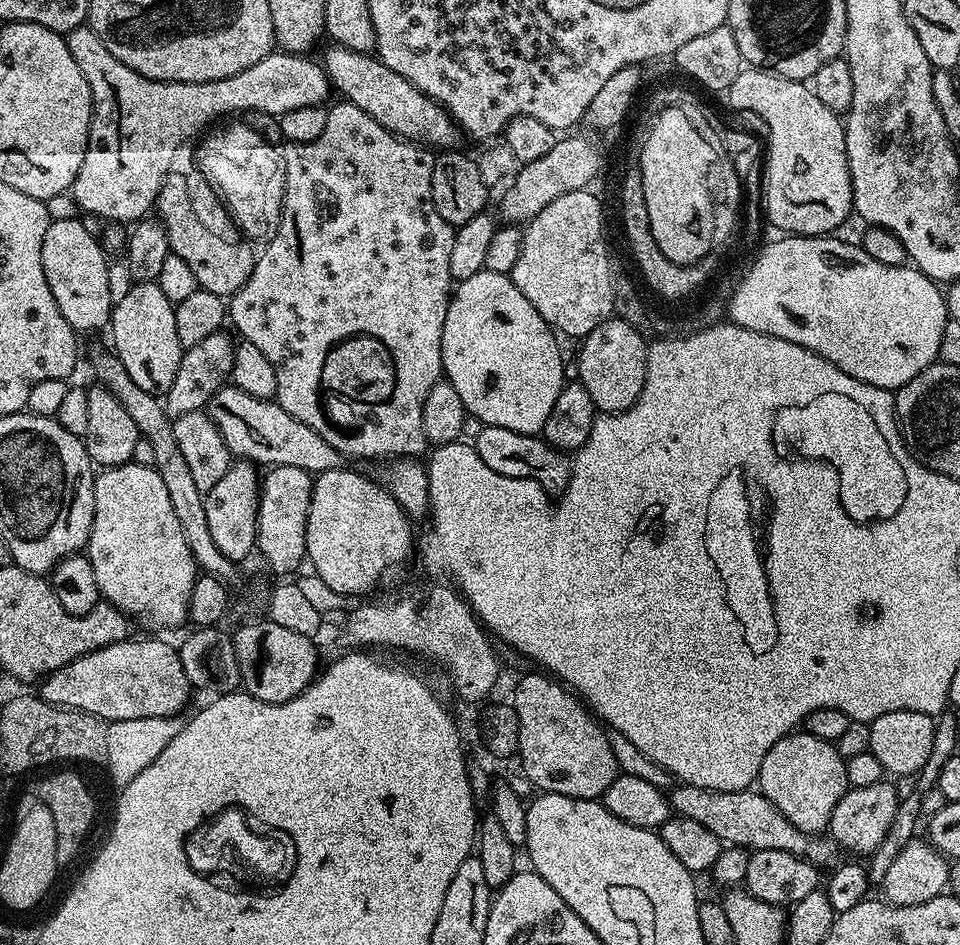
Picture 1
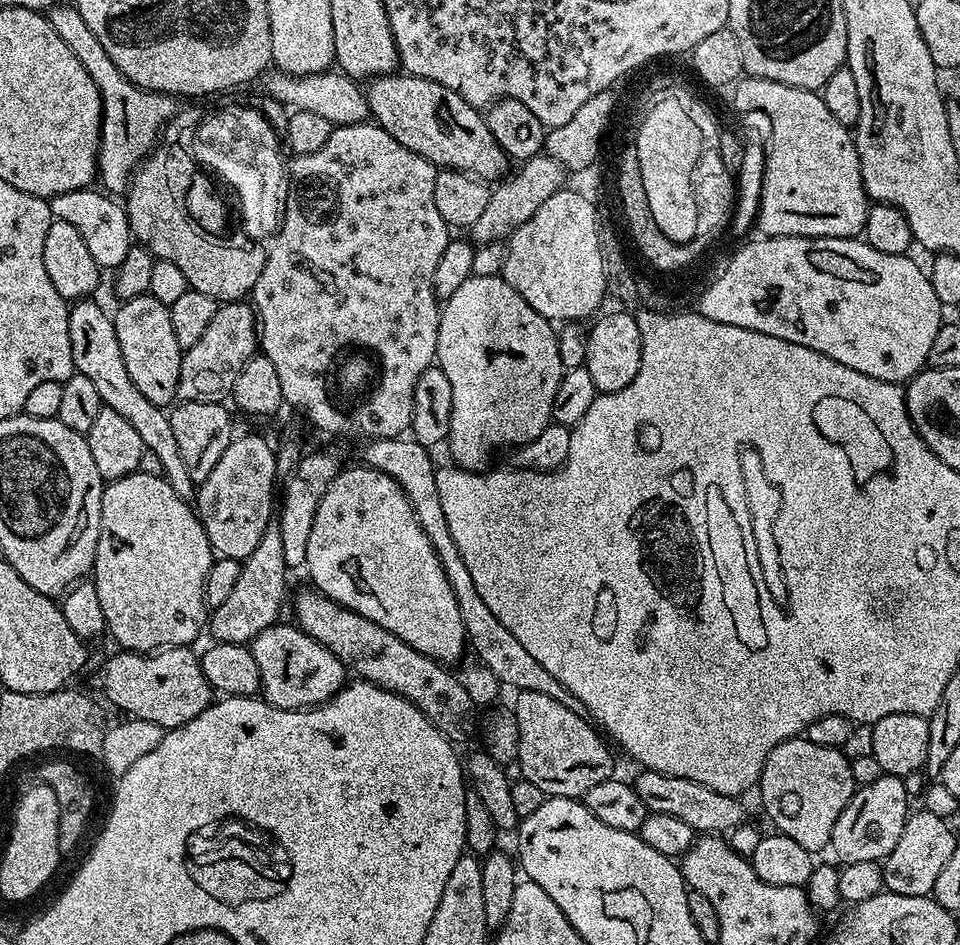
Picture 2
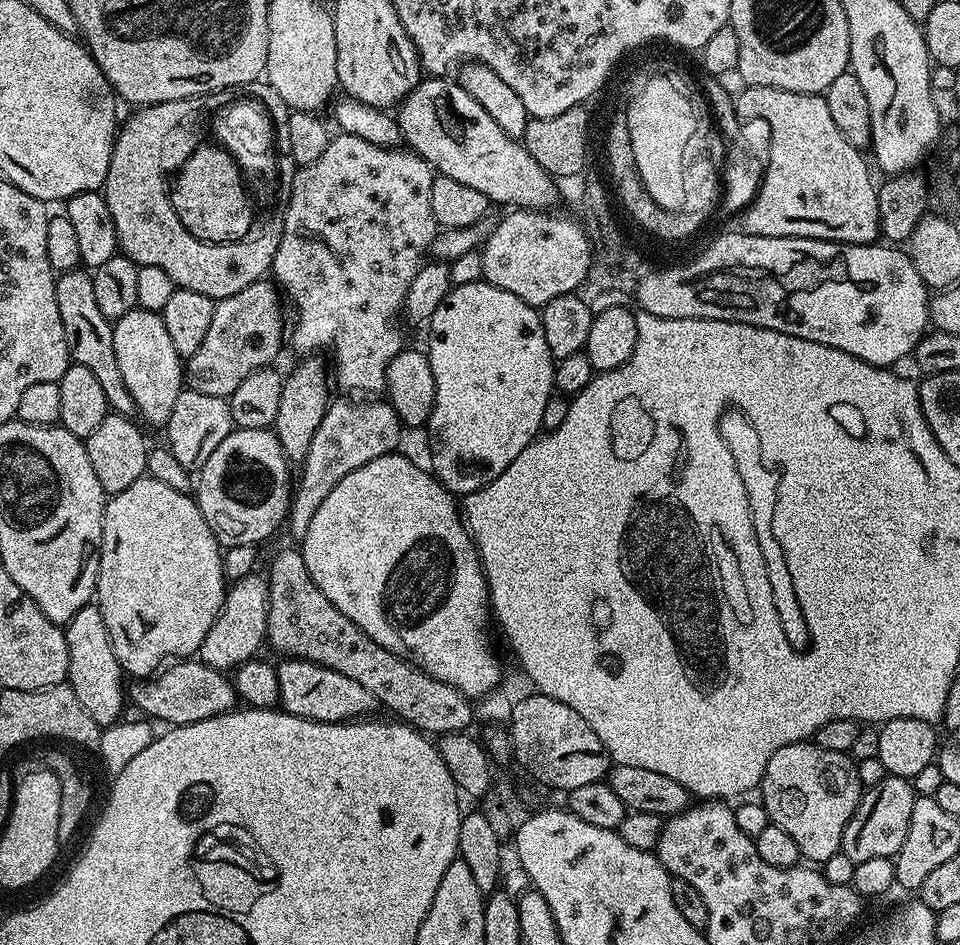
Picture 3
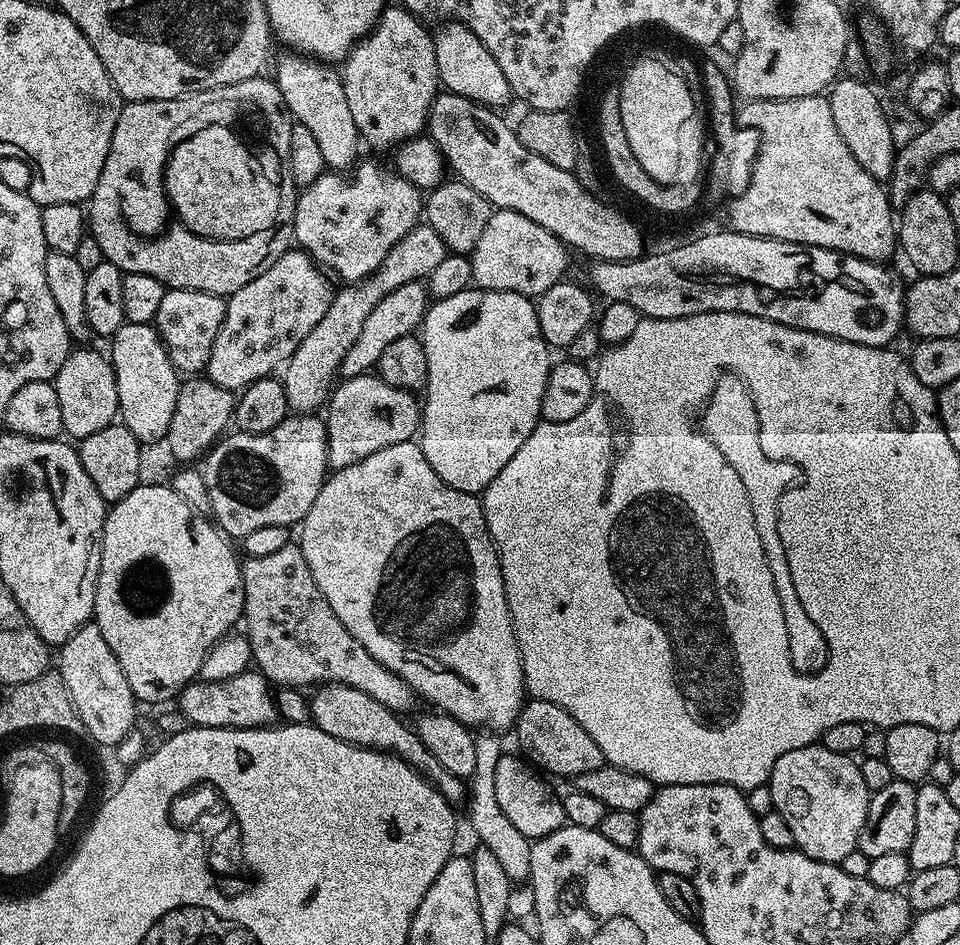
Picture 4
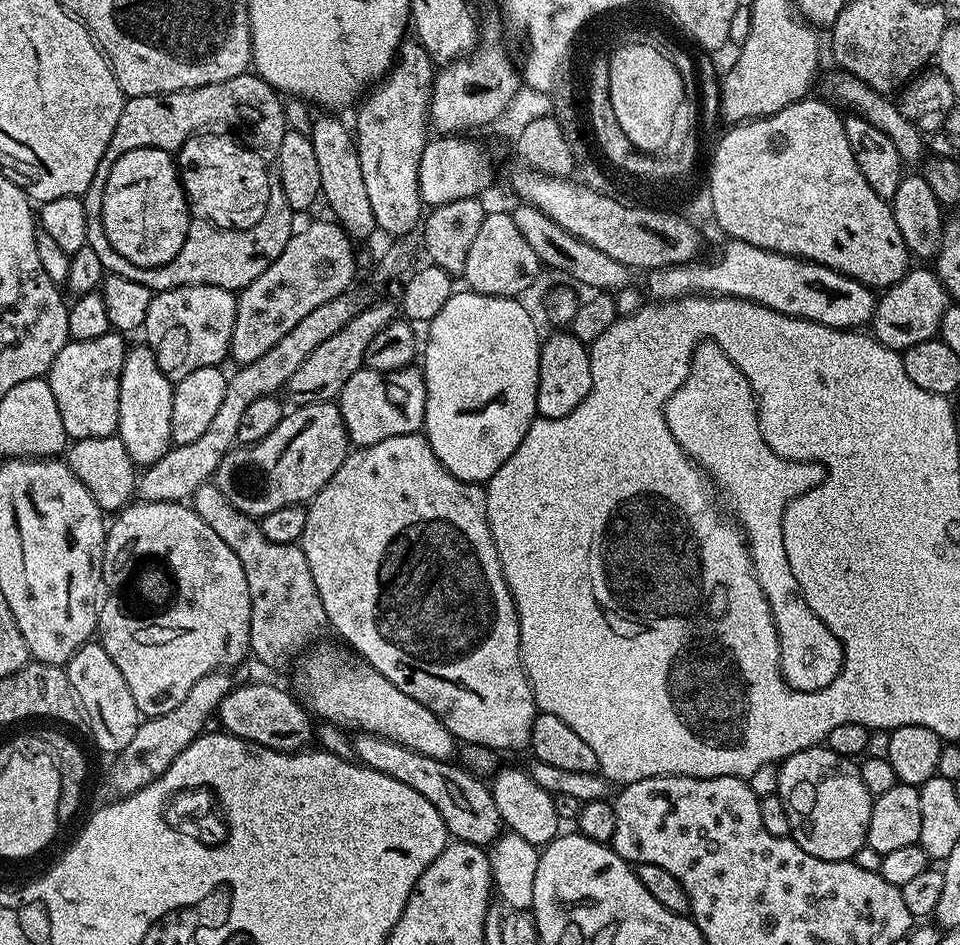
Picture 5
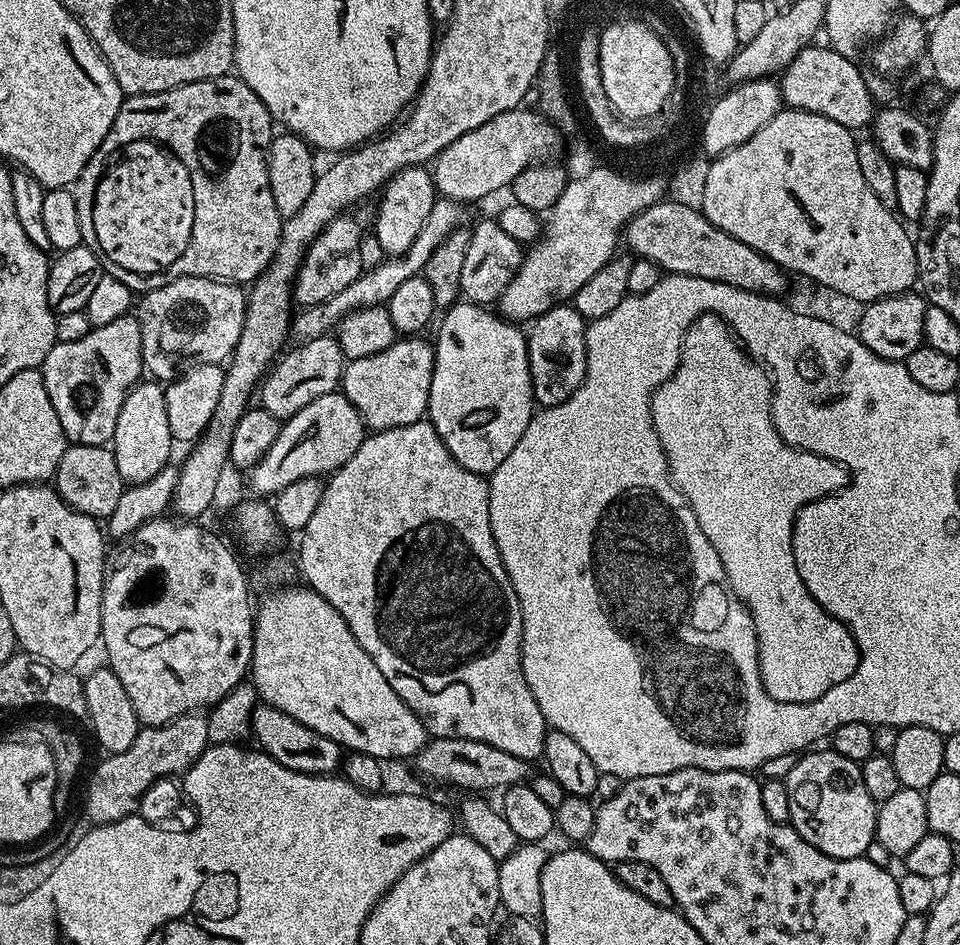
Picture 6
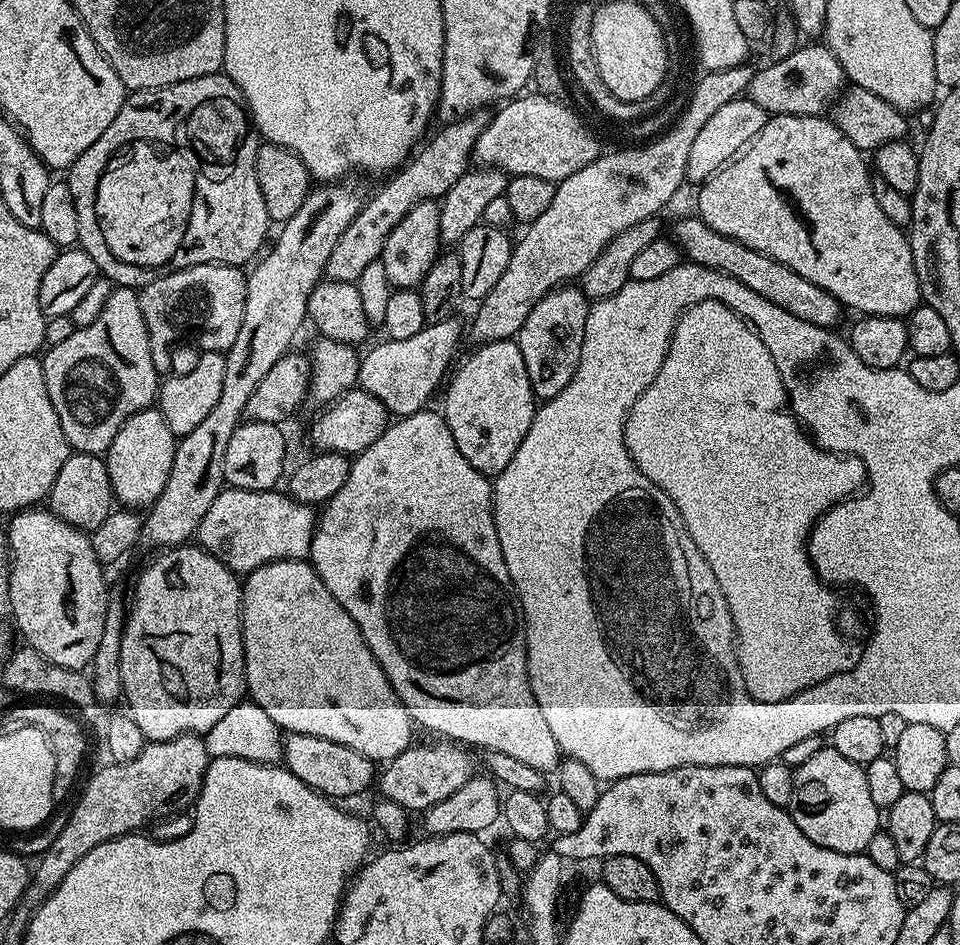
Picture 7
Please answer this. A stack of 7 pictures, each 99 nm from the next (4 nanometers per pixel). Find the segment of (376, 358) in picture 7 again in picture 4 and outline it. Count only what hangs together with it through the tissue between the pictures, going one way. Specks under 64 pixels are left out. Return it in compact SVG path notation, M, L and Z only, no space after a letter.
M376 374L341 379L326 405L329 469L354 466L354 462L370 458L374 450L386 450L386 446L412 440L422 424L421 401L412 396L415 395L409 389L390 386Z

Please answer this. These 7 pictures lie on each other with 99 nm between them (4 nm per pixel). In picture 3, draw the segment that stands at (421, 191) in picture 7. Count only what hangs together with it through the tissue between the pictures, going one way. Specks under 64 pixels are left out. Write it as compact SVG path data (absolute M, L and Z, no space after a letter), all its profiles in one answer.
M268 278L250 282L246 290L238 290L238 294L217 300L214 318L210 318L210 327L206 330L206 338L202 338L202 346L198 346L184 364L185 385L198 390L198 394L227 398L238 390L242 378L254 374L254 370L259 368L275 365L280 347L286 344L286 324L284 328L280 300L282 304L277 285Z

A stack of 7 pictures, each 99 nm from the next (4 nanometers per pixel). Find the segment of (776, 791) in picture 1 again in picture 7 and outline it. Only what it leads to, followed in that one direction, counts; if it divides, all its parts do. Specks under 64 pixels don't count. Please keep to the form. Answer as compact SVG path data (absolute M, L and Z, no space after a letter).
M822 746L818 754L795 769L795 774L790 811L798 830L826 850L867 853L870 838L881 831L882 810L870 799L863 767L850 762L850 758L842 758L831 746Z

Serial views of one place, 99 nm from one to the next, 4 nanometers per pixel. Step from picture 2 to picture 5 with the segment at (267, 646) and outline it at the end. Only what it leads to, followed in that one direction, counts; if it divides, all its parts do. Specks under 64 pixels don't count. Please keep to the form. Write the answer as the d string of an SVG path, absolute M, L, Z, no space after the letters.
M369 732L355 733L351 741L356 751L355 759L365 768L373 768L390 778L398 778L398 782L406 782L410 790L418 790L418 794L422 794L422 798L426 798L426 802L430 802L430 806L434 806L434 810L442 814L442 822L449 837L455 838L461 844L481 846L489 846L499 839L502 821L491 787L476 773L469 772L456 762L426 758L418 754L418 750L410 750L398 742Z

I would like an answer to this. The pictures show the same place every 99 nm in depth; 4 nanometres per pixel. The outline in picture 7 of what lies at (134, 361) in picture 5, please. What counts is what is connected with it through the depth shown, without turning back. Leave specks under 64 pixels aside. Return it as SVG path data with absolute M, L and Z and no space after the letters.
M149 406L126 418L106 453L113 497L119 503L121 500L125 509L147 509L158 498L158 494L162 494L166 478L170 478L170 466L174 466L177 443L178 438L164 421L159 407Z

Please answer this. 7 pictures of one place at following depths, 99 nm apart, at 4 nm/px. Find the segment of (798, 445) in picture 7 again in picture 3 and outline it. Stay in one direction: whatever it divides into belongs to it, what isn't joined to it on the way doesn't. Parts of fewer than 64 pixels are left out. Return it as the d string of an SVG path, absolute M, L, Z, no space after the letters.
M739 410L725 412L720 417L720 433L730 450L730 454L734 458L734 462L738 466L738 474L742 478L742 486L748 495L748 509L752 515L752 525L756 531L756 541L764 555L764 565L768 575L770 604L780 619L780 625L784 631L784 643L797 650L807 649L812 643L810 630L806 626L806 618L802 614L802 606L798 606L798 594L794 594L794 582L790 578L790 566L786 566L786 558L782 554L782 546L778 546L778 538L774 538L774 510L776 509L776 499L780 493L779 475L766 463L766 449L760 445L758 430L754 430L754 426L745 418L743 412Z

